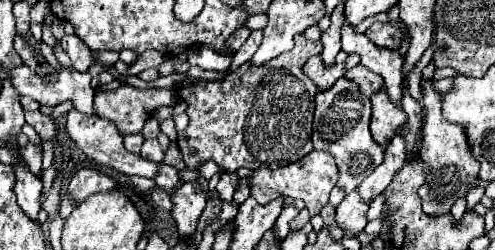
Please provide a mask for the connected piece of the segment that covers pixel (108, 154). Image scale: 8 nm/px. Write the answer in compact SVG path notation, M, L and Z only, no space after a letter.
M72 109L70 113L66 113L64 127L66 127L68 137L82 149L82 153L86 157L94 159L96 163L112 167L112 169L116 169L120 173L126 173L126 175L140 175L140 177L154 177L156 175L156 165L158 163L152 163L152 161L142 159L140 155L128 153L122 145L120 131L110 121L104 121L102 117L96 117L96 115L84 115L84 113Z

